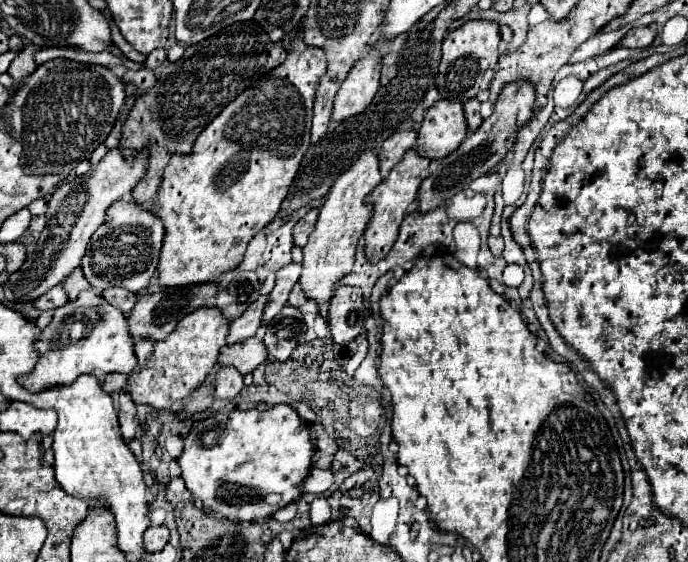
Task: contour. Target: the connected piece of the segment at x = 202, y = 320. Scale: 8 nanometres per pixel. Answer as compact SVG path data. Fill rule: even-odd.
M201 307L181 323L177 323L175 331L163 341L139 339L135 343L137 353L137 369L133 373L109 373L103 381L103 389L107 393L115 393L125 389L135 403L145 403L155 409L167 409L175 401L181 401L191 391L195 391L215 369L221 347L225 345L225 337L229 333L229 319L217 307Z

